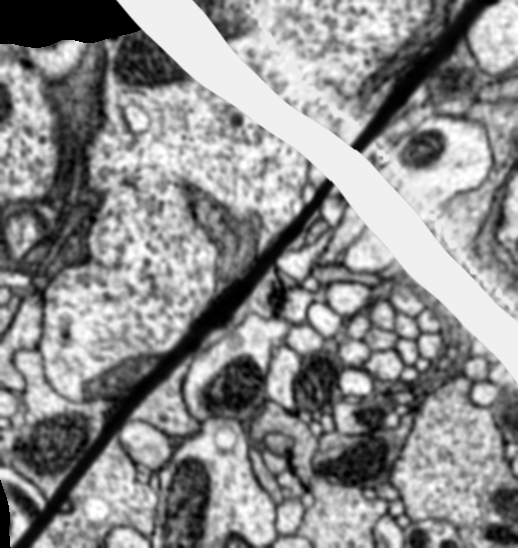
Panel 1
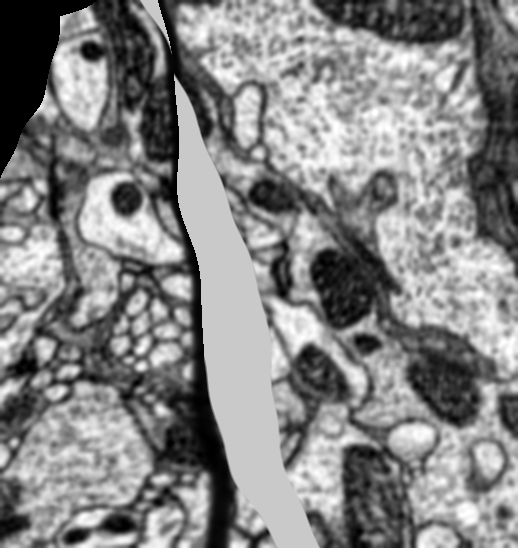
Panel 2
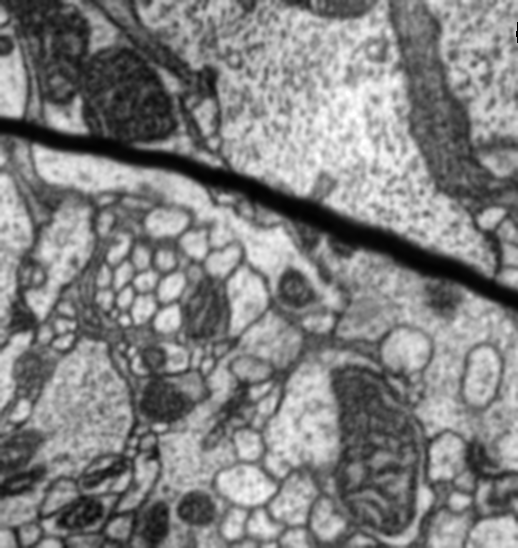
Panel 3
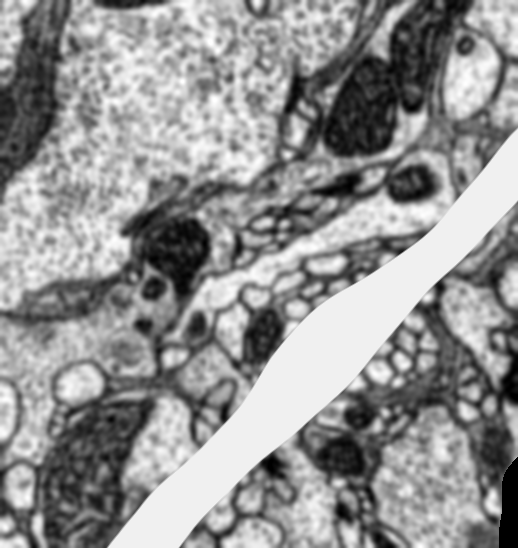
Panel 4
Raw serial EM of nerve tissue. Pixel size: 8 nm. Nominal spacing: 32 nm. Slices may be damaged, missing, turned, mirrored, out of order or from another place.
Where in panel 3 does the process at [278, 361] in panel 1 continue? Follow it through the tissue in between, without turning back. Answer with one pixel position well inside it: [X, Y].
[247, 297]

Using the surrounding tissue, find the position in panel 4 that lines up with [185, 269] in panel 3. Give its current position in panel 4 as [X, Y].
[287, 296]

